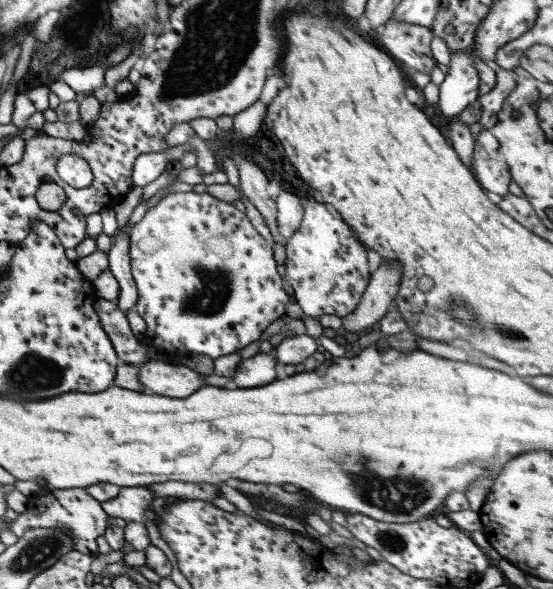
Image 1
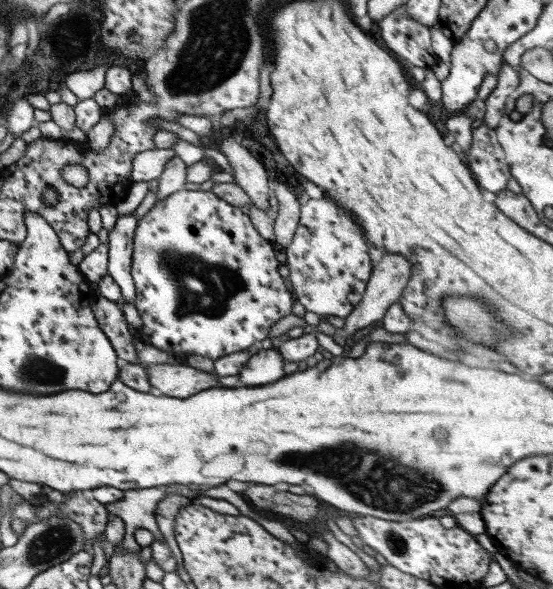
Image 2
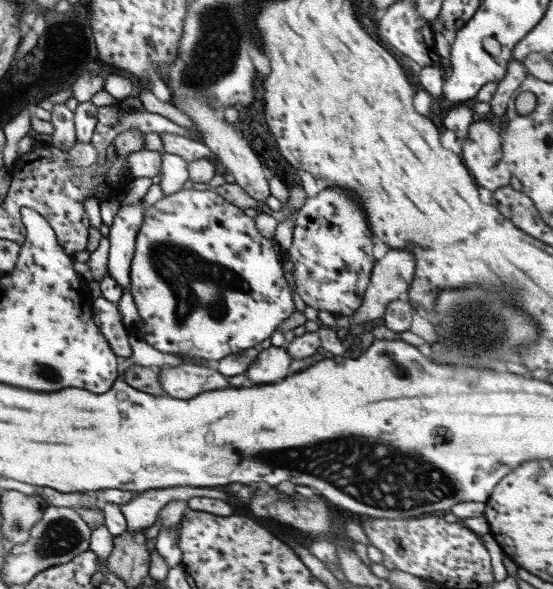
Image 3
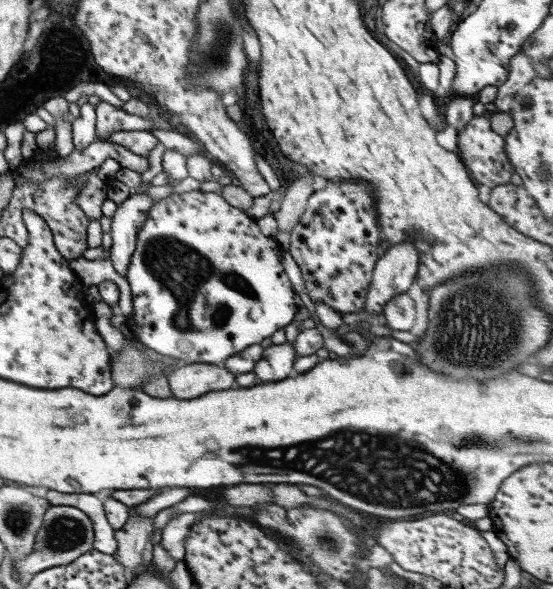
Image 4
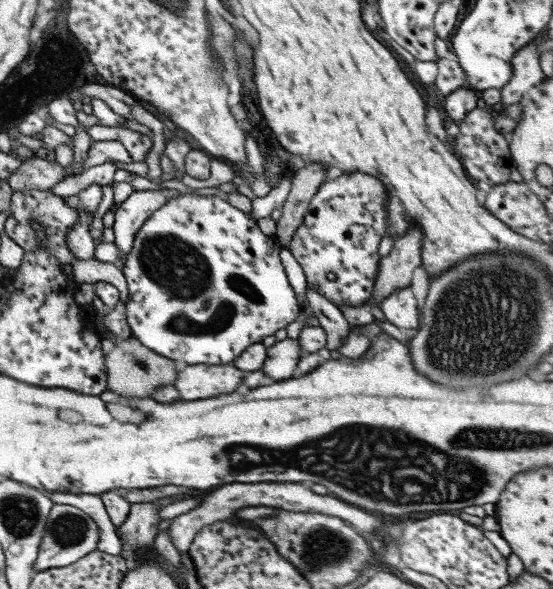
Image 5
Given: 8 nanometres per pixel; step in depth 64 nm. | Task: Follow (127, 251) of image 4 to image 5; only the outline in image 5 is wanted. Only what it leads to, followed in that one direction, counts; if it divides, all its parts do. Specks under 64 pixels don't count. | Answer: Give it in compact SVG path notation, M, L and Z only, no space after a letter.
M134 191L127 199L120 202L114 210L114 221L110 226L112 244L117 248L117 259L122 266L125 256L130 252L135 233L139 227L149 218L149 215L157 210L157 207L165 204L168 197L162 196L157 191Z

